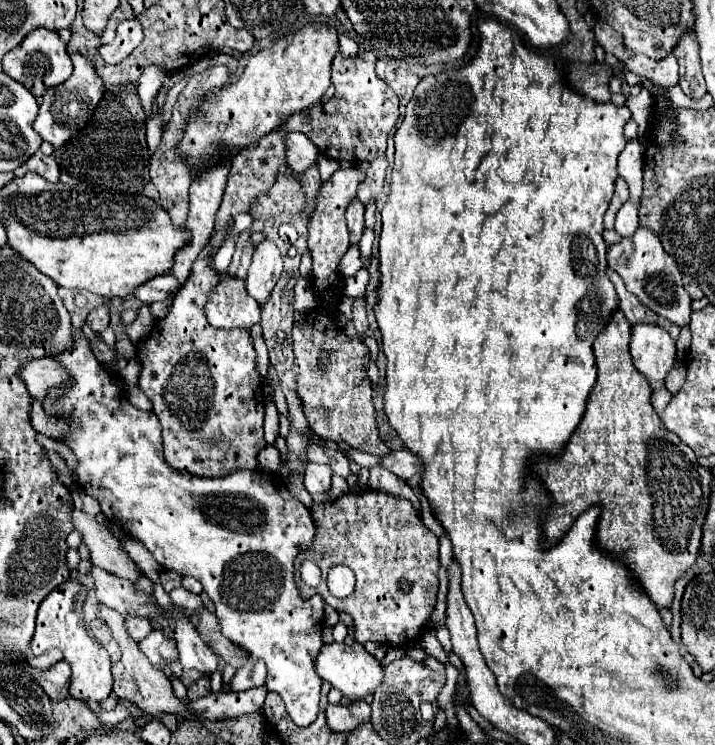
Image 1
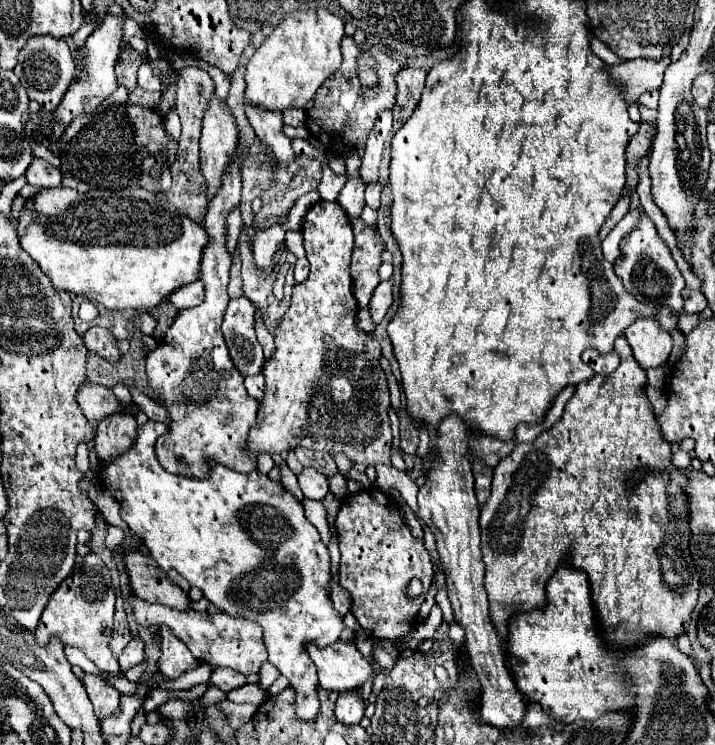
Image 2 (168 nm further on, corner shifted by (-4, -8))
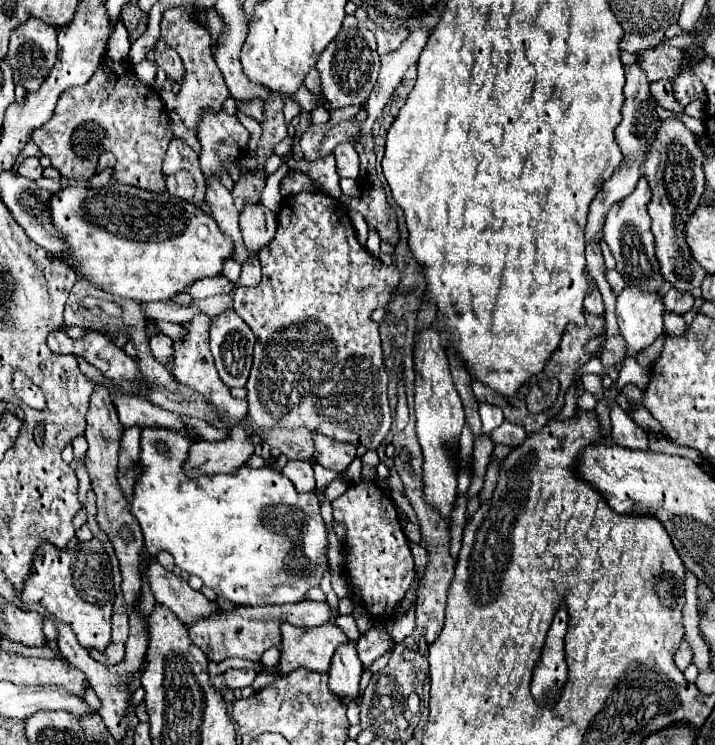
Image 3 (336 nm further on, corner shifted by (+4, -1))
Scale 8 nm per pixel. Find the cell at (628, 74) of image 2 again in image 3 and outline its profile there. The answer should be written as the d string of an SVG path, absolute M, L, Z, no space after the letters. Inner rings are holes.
M658 45L654 49L646 49L636 53L638 65L646 73L646 79L660 81L660 79L674 79L682 65L682 49L670 47L670 45Z

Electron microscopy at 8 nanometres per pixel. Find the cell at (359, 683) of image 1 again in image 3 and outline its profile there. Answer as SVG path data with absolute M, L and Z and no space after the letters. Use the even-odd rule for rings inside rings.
M328 621L326 625L318 625L318 627L296 627L296 625L286 623L282 625L282 657L280 657L280 665L276 667L276 673L286 675L300 667L308 671L316 671L316 673L326 673L332 665L332 657L336 649L344 643L348 643L348 637L332 621Z

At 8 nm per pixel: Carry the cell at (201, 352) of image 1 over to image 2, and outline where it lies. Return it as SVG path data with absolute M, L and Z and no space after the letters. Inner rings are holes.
M238 140L238 146L234 150L234 156L230 156L230 168L226 170L226 176L222 176L222 188L218 188L218 192L214 194L214 200L208 204L208 214L204 218L206 224L206 232L210 234L210 242L204 250L202 256L202 274L200 280L204 282L206 288L206 300L200 306L188 308L188 310L180 310L174 324L166 330L164 340L160 342L160 346L156 350L152 350L146 358L146 372L148 372L148 382L152 392L158 392L158 400L168 408L170 412L170 432L160 436L156 440L156 458L162 464L164 470L168 470L170 474L178 474L178 476L188 476L188 478L208 478L208 462L206 456L210 456L214 462L224 464L230 470L236 472L252 472L256 468L256 456L252 456L246 450L246 436L248 430L256 424L256 414L258 414L258 406L260 402L250 398L246 388L244 388L244 378L242 374L234 368L228 348L224 344L224 336L220 332L220 324L222 324L222 316L228 304L228 272L230 272L230 256L226 252L226 232L224 232L224 220L226 214L240 204L240 188L242 188L242 158L248 154L248 144Z

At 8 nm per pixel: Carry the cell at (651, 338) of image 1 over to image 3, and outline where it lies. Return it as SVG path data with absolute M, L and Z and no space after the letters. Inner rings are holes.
M624 287L624 291L618 295L618 327L632 355L650 347L654 339L662 335L662 313L664 305L658 293Z

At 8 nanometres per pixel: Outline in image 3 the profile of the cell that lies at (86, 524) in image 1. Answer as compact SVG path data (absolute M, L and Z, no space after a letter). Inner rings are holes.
M150 559L144 569L156 601L174 611L182 623L196 621L198 617L208 617L210 613L218 611L216 603L208 601L200 591L190 589L188 581L172 571L166 571L158 561Z

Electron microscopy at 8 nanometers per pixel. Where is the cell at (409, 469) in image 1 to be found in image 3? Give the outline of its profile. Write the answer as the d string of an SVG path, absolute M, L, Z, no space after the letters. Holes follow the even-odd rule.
M504 421L498 429L494 429L490 433L490 439L494 441L494 445L508 445L508 447L518 447L524 439L526 439L526 433L520 425L514 425L514 423L508 423Z

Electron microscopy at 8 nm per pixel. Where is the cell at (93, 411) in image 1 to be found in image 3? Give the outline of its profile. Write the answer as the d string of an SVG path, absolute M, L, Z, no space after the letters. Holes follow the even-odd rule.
M142 429L142 437L140 437L140 475L136 477L134 483L134 499L130 503L130 513L138 519L142 533L144 533L144 549L146 553L150 553L150 557L156 557L160 551L168 551L172 553L176 567L182 569L188 575L196 575L204 581L206 587L214 589L216 595L228 599L230 603L236 605L282 605L282 603L300 603L306 599L308 589L318 587L322 573L328 565L328 557L326 557L326 529L324 529L324 521L320 517L320 505L314 493L298 493L294 489L294 485L288 481L288 477L284 477L280 471L274 471L270 467L262 467L262 469L252 469L248 465L242 465L236 473L230 475L202 475L202 477L188 477L184 471L184 463L188 459L188 451L192 447L192 439L186 437L184 433L174 433L170 429ZM164 441L170 447L170 457L164 457L156 451L156 443Z

